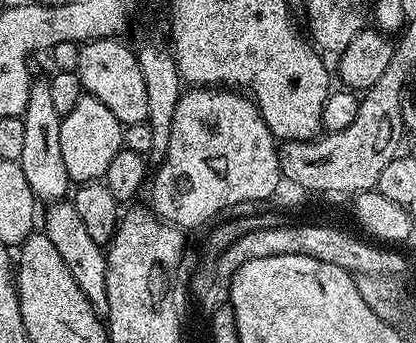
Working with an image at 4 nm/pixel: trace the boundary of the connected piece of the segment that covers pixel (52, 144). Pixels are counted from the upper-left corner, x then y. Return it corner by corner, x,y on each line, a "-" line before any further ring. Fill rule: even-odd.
35,79
31,83
28,106
22,116
22,121
24,122
24,154
20,163
24,170
24,178
28,178
28,186
39,201
57,202
67,199
72,188
72,181
64,166
64,157
60,151
62,116
56,114
54,109
49,79

